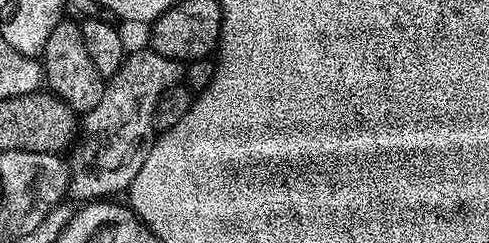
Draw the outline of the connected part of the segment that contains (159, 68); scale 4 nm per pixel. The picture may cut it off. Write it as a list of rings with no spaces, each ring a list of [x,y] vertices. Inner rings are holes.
[[[146,47],[135,53],[130,52],[115,74],[108,78],[105,84],[102,100],[99,101],[95,109],[86,112],[81,125],[82,134],[85,137],[76,144],[71,158],[71,178],[70,196],[77,201],[83,199],[84,202],[101,201],[109,199],[111,195],[117,193],[124,194],[128,187],[139,173],[140,166],[147,159],[150,146],[155,138],[155,128],[153,126],[154,111],[161,100],[162,93],[169,91],[176,86],[184,76],[184,66],[176,59],[163,57],[152,48]]]

